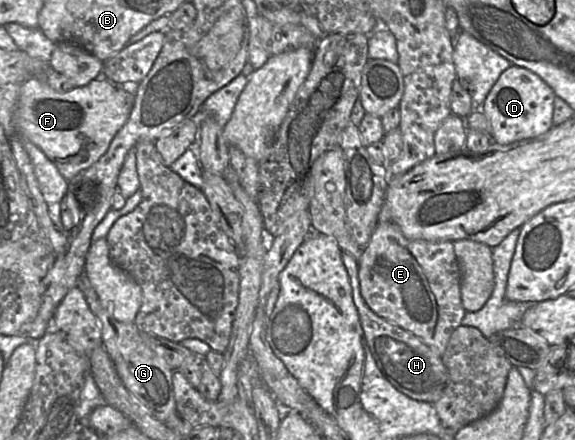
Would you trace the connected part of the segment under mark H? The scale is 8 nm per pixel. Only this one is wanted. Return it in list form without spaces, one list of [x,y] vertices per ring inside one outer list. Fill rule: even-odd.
[[[342,253],[352,288],[353,301],[359,313],[367,345],[384,377],[406,396],[430,404],[438,401],[448,383],[448,371],[442,357],[435,354],[421,339],[398,325],[375,314],[365,303],[360,292],[358,261],[349,253]]]

